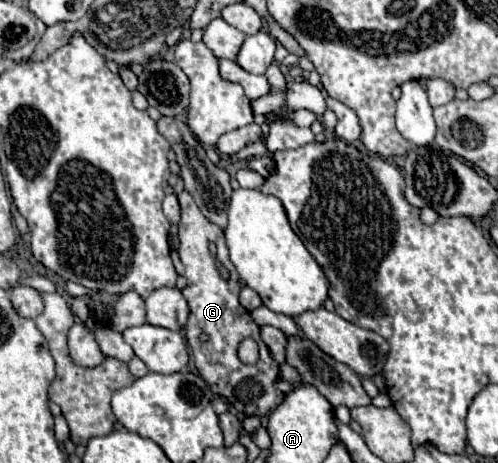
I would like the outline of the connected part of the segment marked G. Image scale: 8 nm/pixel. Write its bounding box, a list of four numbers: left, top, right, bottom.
[177,192,285,418]

